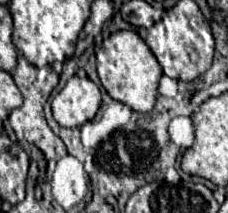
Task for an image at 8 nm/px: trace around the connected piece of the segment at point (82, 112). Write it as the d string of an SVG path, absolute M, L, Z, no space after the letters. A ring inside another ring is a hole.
M73 75L51 101L53 117L61 127L81 127L101 105L101 91L89 77Z

